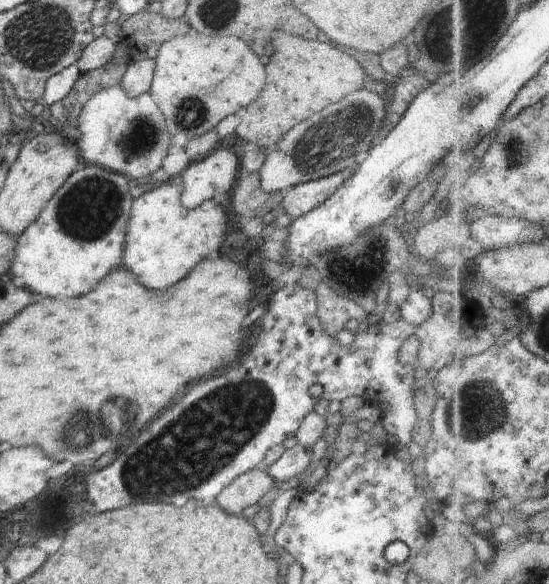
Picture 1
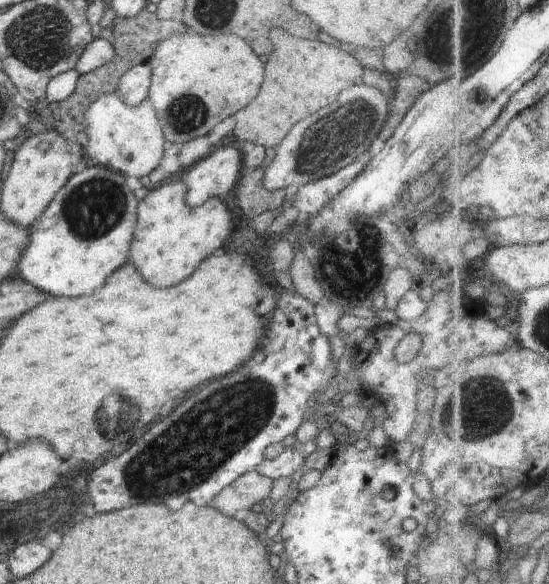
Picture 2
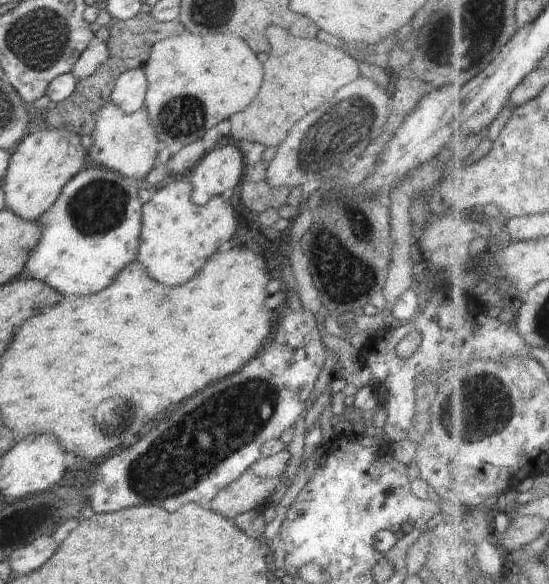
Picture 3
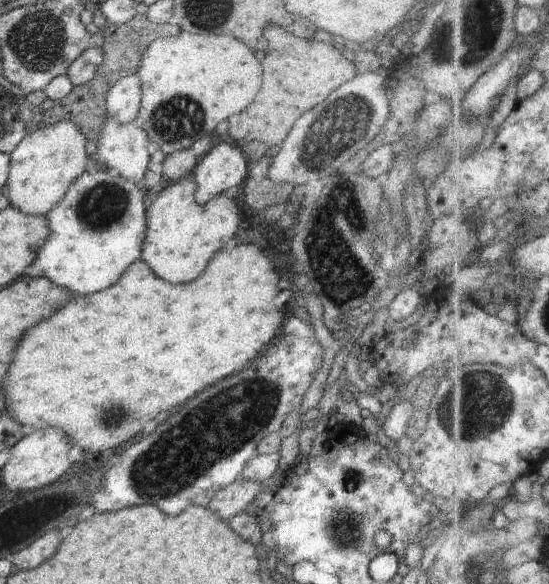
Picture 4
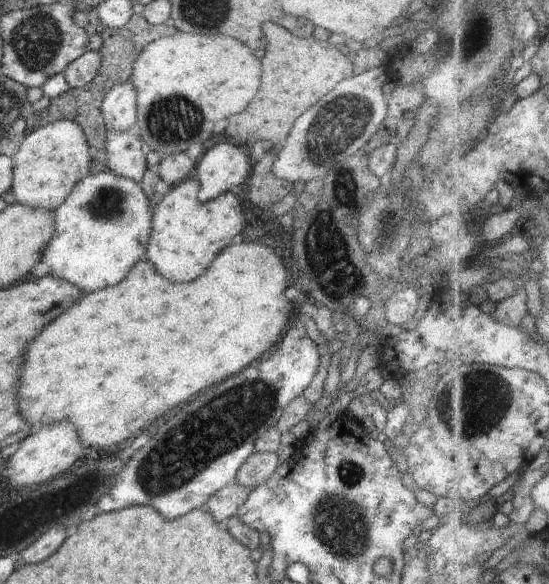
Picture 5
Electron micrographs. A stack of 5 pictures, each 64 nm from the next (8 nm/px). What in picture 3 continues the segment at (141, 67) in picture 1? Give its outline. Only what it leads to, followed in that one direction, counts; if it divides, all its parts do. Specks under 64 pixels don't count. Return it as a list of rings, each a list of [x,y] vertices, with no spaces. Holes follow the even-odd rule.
[[[130,69],[123,72],[115,81],[109,101],[118,106],[118,110],[122,110],[124,114],[134,114],[144,106],[147,88],[144,70]]]

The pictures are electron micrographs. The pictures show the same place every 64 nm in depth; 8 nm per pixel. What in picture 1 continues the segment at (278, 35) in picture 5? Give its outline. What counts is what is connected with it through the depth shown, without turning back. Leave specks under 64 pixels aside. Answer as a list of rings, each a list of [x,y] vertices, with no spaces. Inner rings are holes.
[[[274,32],[271,41],[278,50],[266,66],[266,86],[260,96],[239,113],[241,122],[235,130],[238,139],[268,150],[296,124],[364,88],[366,77],[359,62],[332,44],[308,42],[286,32]]]

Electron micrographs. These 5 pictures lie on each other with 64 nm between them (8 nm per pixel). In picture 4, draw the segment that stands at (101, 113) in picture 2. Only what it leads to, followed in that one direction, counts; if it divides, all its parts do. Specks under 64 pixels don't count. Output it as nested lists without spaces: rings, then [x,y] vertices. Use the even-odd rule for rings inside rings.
[[[105,116],[102,134],[96,146],[96,154],[92,157],[93,164],[107,169],[114,170],[116,174],[126,180],[142,185],[148,166],[153,146],[150,145],[148,134],[138,126],[136,120],[128,124],[118,124],[114,118]]]

